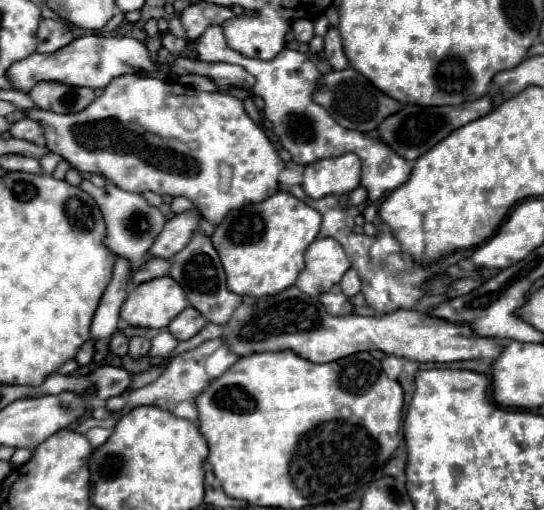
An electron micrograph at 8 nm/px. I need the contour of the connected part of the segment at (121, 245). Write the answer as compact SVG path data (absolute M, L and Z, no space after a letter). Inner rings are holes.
M82 180L80 188L96 200L96 204L104 216L106 230L108 230L108 236L104 240L106 248L110 252L114 252L116 256L126 258L130 262L130 274L134 274L134 270L148 260L148 256L150 256L148 250L154 244L156 236L162 232L162 228L166 224L166 216L160 212L160 208L148 204L142 194L126 192L126 190L118 188L116 184L106 184L106 186L98 188L90 180Z

